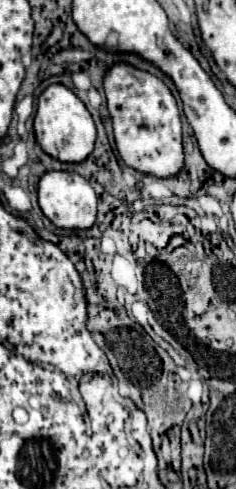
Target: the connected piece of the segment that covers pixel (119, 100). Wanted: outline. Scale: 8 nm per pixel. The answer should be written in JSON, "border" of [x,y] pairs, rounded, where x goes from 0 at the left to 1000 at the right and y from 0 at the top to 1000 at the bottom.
{"border":[[[479,131],[445,160],[436,184],[479,245],[487,294],[521,331],[606,356],[640,360],[742,360],[775,344],[775,299],[767,299],[767,241],[750,209],[691,164],[640,147],[589,143],[564,131]]]}

